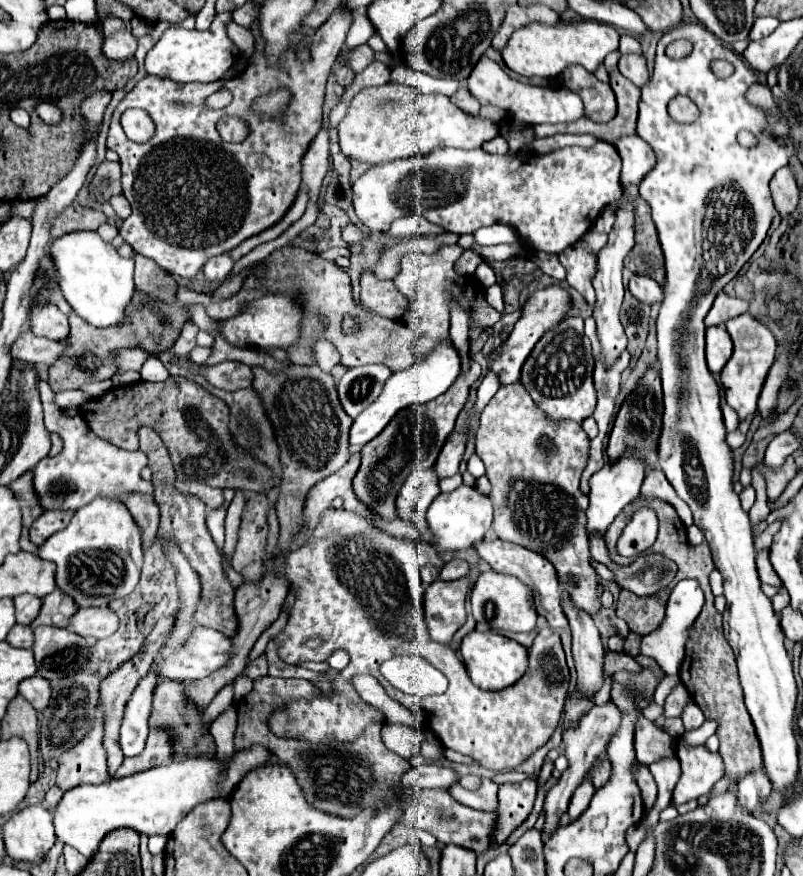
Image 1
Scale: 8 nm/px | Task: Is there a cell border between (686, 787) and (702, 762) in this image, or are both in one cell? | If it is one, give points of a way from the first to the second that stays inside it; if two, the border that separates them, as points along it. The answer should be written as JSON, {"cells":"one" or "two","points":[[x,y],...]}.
{"cells":"one","points":[[690,773]]}

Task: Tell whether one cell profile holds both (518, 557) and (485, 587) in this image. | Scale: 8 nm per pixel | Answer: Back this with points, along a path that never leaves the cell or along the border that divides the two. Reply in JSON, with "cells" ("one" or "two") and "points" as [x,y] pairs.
{"cells":"two","points":[[488,568],[499,574],[513,575],[526,583],[533,591],[535,606],[540,619]]}

